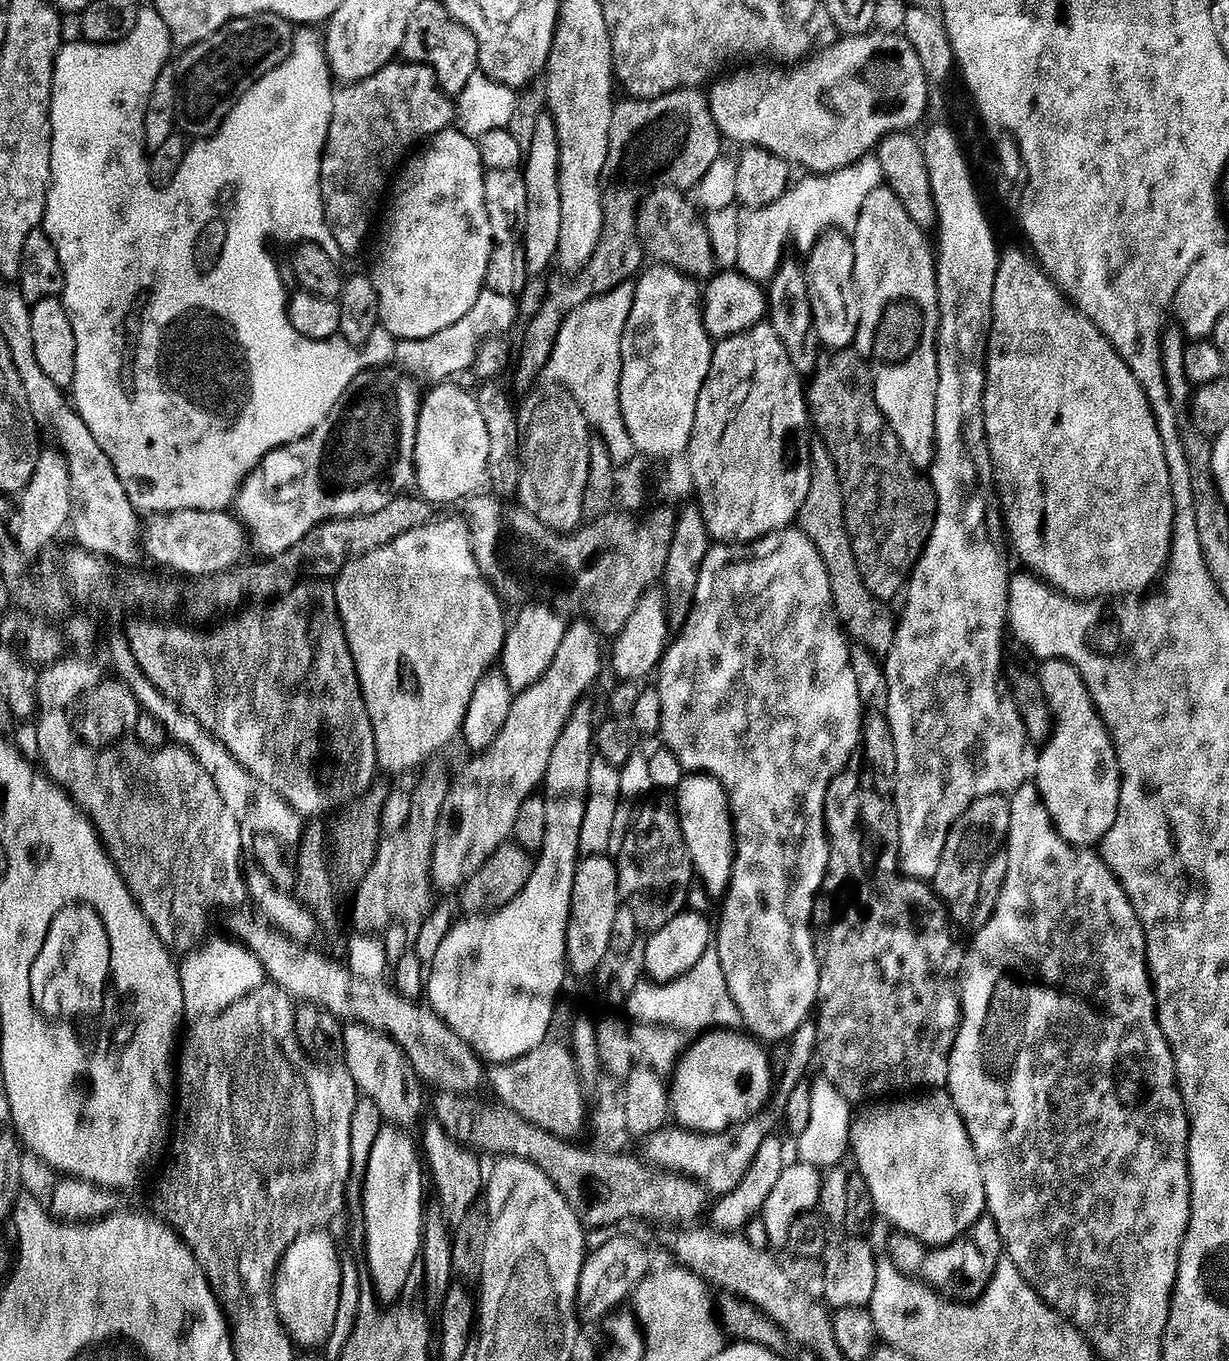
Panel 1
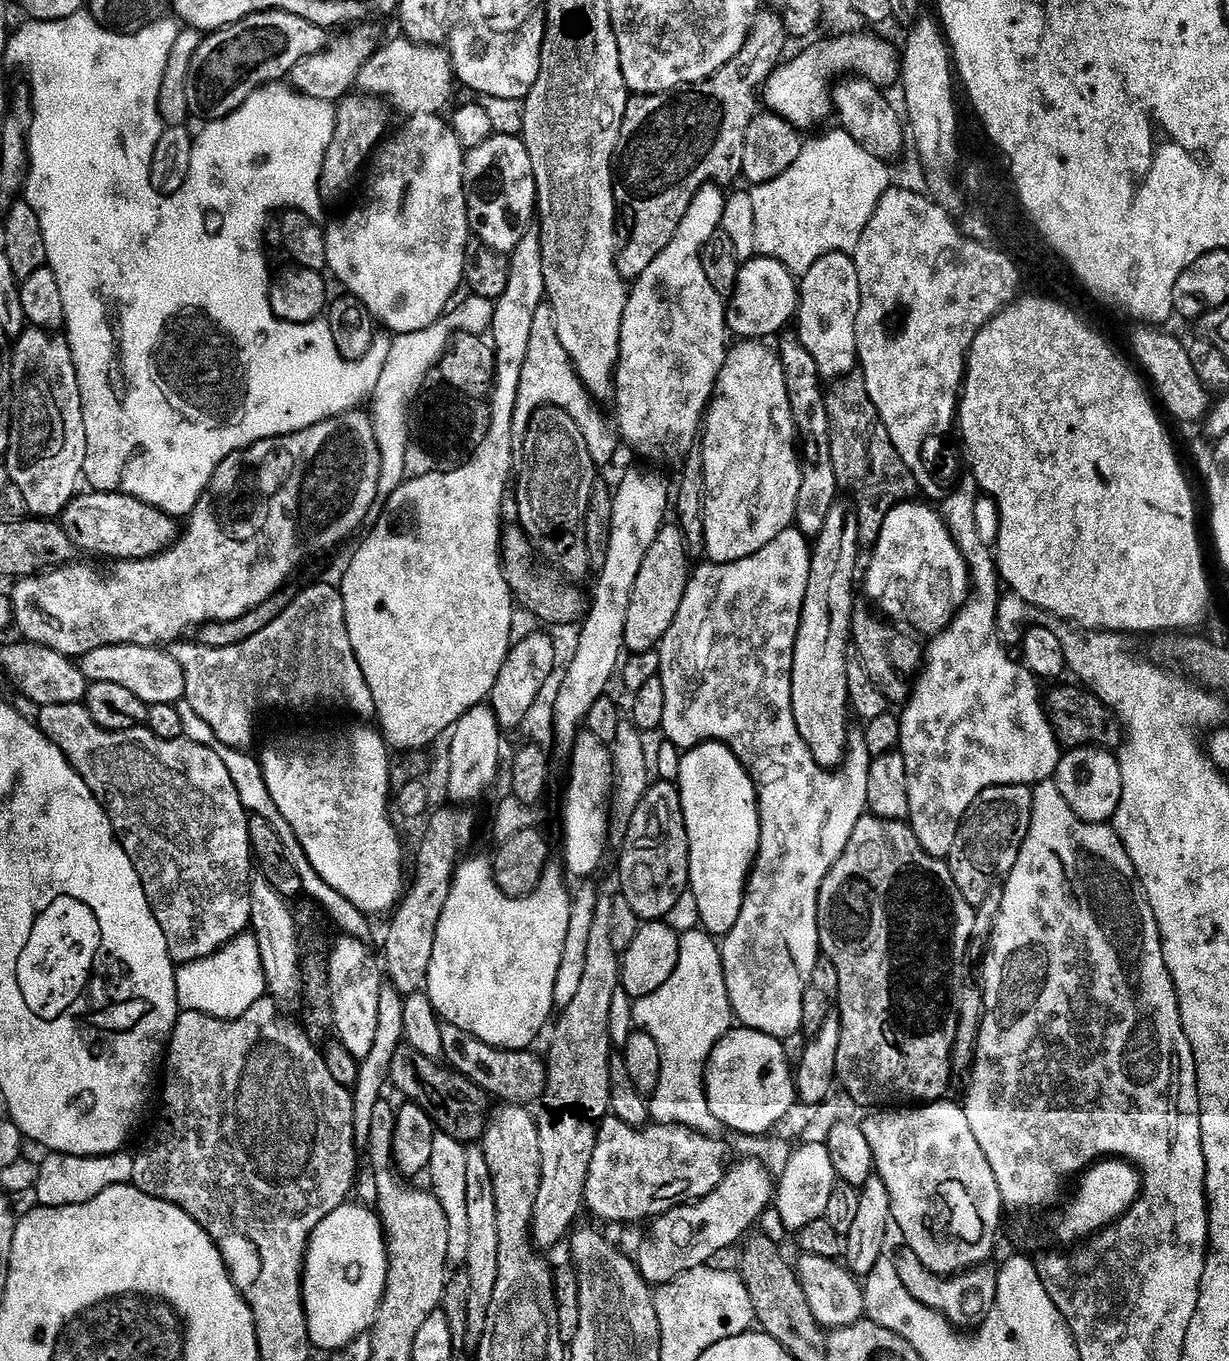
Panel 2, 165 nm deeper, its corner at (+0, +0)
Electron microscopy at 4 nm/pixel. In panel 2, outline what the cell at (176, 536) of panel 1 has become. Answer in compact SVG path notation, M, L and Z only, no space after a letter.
M89 491L89 496L81 495L72 501L64 509L58 523L64 532L75 543L77 549L88 552L97 552L100 556L109 556L112 562L127 560L150 559L172 547L178 539L177 521L159 508L153 508L151 504L143 504L142 501L132 496L124 496L121 492L97 492Z

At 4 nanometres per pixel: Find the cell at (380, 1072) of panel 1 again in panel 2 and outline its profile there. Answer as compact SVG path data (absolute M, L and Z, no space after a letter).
M341 935L337 944L331 945L328 958L328 977L332 987L332 1005L336 1023L335 1039L354 1059L364 1061L378 1033L378 1002L382 985L382 968L368 950L369 945L353 937Z

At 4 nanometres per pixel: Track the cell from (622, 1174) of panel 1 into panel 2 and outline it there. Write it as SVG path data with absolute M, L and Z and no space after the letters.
M401 1046L394 1054L391 1087L396 1087L404 1095L405 1101L420 1107L432 1119L437 1129L450 1138L461 1142L479 1141L486 1131L486 1121L490 1116L489 1097L477 1084L471 1084L459 1072L451 1071L447 1067L444 1069L442 1066L410 1047Z

